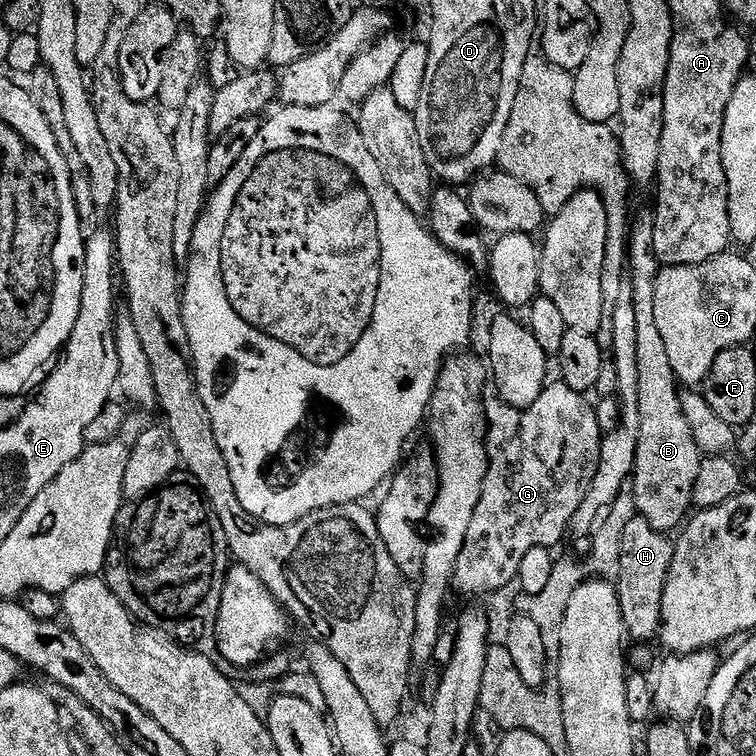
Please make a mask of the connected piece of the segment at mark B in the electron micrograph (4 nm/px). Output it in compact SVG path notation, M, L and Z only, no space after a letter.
M648 211L634 220L631 221L632 233L629 234L628 240L626 239L628 253L626 276L629 281L632 279L630 287L634 315L637 318L640 433L636 451L636 471L632 474L630 486L634 490L634 502L641 518L650 522L654 530L672 534L689 519L693 511L694 478L698 478L702 453L694 442L694 434L690 434L690 424L686 422L686 414L682 414L681 391L678 389L674 366L670 366L666 342L658 331L658 321L654 315L654 297L658 287L658 274L662 267L660 260L654 254L656 218L651 211Z

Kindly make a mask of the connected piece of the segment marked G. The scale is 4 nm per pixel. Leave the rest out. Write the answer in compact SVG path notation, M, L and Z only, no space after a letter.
M549 383L538 402L526 409L505 404L499 398L489 399L484 405L484 417L488 420L488 469L478 510L470 518L470 530L466 530L466 542L452 575L457 593L480 596L487 588L496 592L519 577L522 558L530 550L555 549L555 544L569 535L574 514L582 506L590 482L594 482L602 439L595 407L588 405L581 393L570 390L570 386L555 383Z

